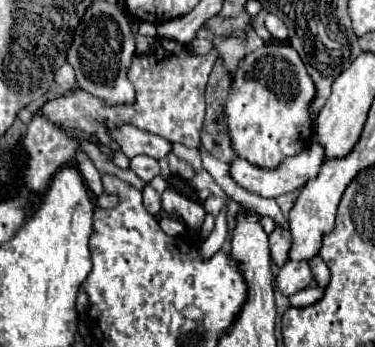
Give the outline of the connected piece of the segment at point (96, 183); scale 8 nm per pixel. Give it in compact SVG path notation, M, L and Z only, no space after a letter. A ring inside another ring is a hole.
M77 151L77 153L75 153L75 161L77 161L77 167L79 167L79 171L83 173L83 177L85 177L85 181L87 181L87 185L89 185L91 193L93 193L95 197L101 195L101 193L103 193L101 173L95 169L95 165L91 163L91 159L89 159L83 151Z

